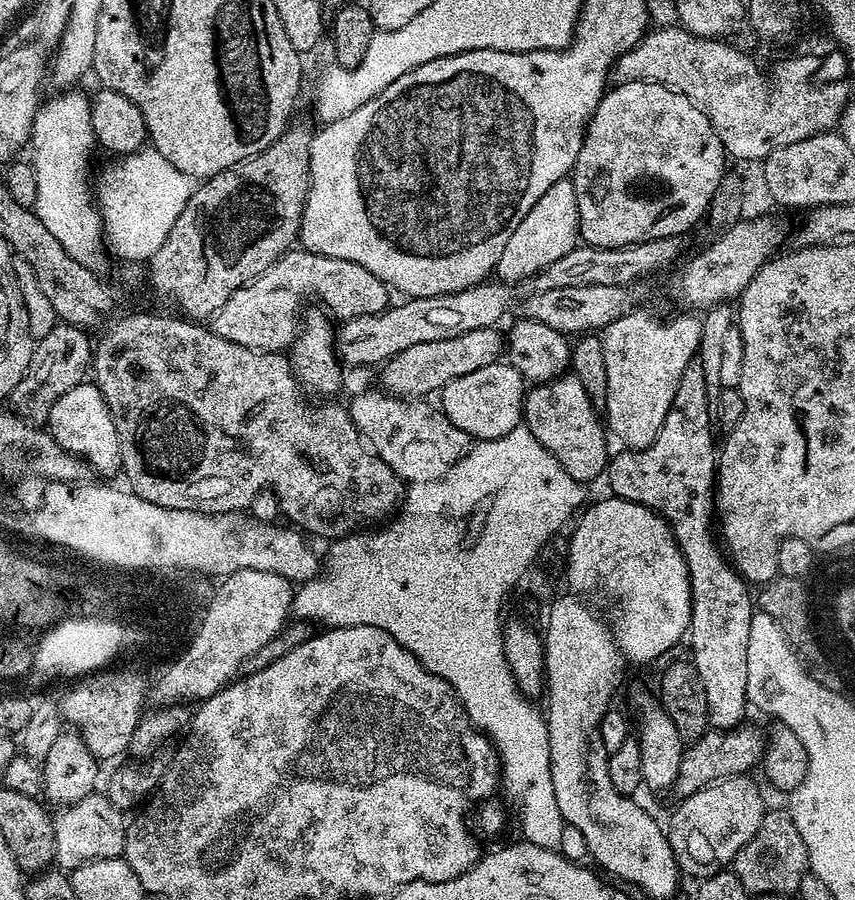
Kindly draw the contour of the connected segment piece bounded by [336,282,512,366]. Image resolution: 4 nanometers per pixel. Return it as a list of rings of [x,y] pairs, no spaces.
[[[485,282],[450,294],[408,298],[403,301],[405,304],[397,308],[389,306],[376,316],[343,321],[336,336],[336,351],[345,365],[380,366],[402,350],[410,350],[410,346],[418,346],[421,342],[442,342],[442,338],[458,338],[458,334],[467,334],[470,330],[496,328],[512,304],[512,292],[508,288],[511,287],[504,282]]]

